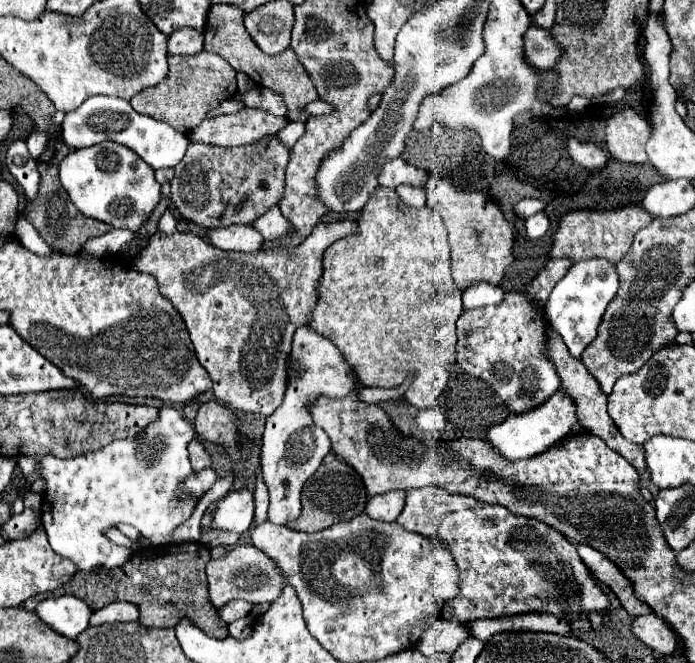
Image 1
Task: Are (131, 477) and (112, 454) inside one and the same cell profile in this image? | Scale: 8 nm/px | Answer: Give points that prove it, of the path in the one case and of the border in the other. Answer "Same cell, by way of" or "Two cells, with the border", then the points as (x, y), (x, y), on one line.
Same cell, by way of (120, 473), (106, 460)

